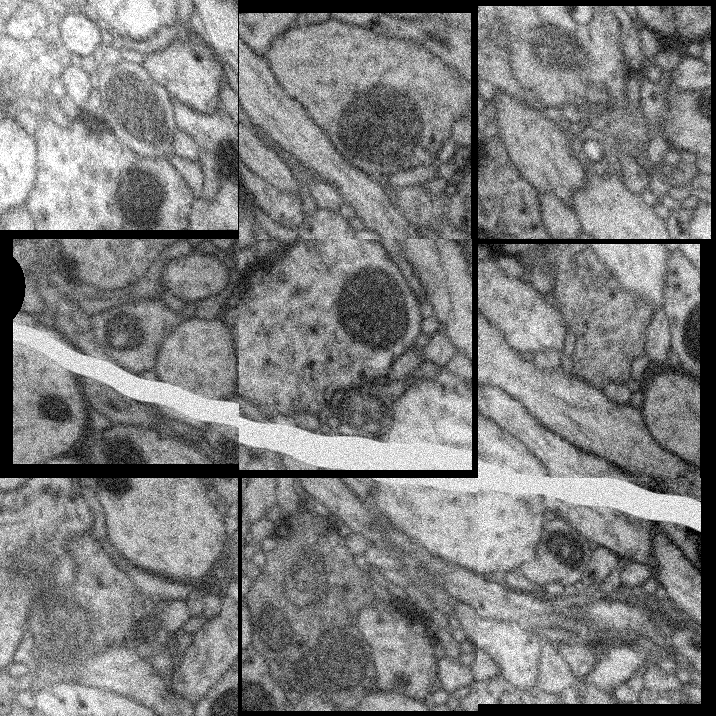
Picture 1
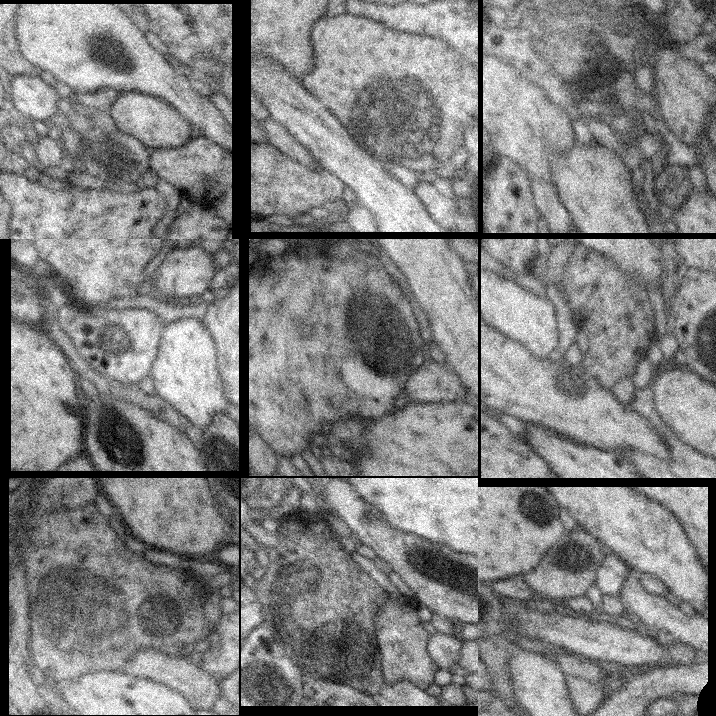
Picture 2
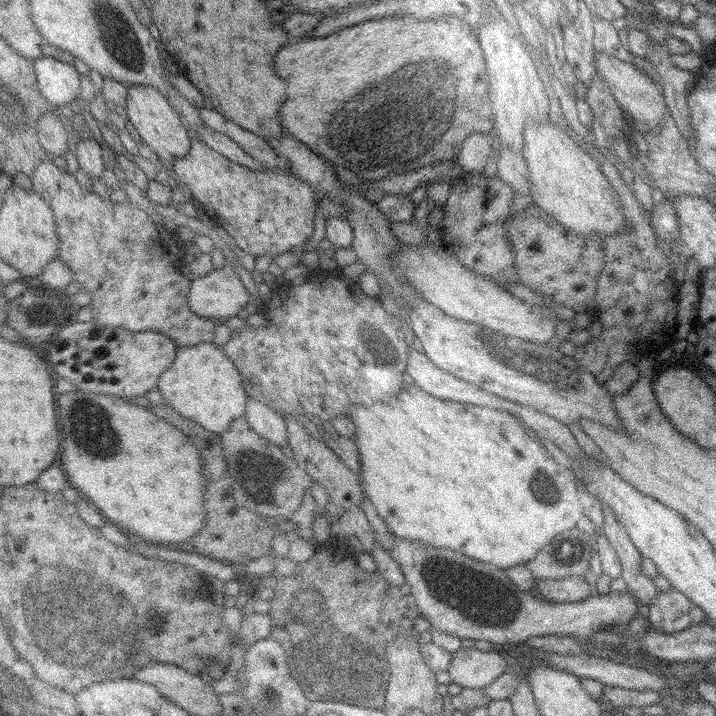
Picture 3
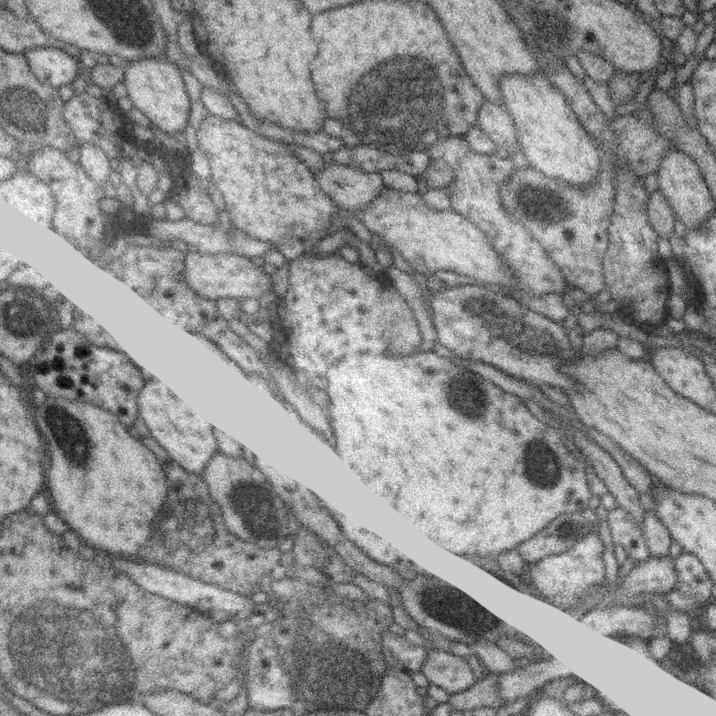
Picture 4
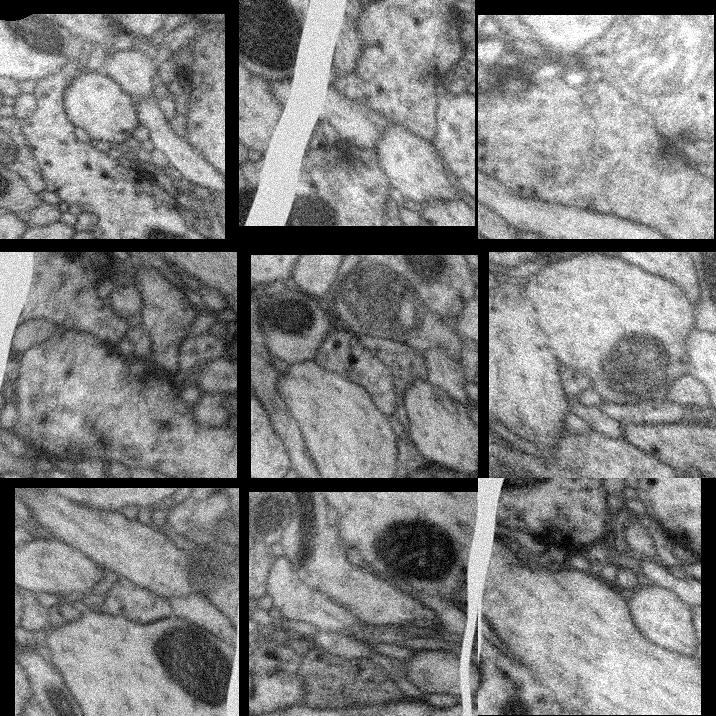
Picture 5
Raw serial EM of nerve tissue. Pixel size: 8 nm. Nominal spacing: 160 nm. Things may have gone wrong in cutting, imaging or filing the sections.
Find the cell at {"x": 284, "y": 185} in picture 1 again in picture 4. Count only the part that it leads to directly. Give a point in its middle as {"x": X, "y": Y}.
{"x": 82, "y": 0}

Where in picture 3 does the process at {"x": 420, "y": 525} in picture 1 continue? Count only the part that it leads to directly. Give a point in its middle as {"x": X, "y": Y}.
{"x": 464, "y": 474}

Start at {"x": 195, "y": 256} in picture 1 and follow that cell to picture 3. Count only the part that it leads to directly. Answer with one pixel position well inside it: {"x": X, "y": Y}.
{"x": 220, "y": 294}

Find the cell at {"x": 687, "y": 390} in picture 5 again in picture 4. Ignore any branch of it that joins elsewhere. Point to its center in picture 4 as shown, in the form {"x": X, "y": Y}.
{"x": 493, "y": 119}

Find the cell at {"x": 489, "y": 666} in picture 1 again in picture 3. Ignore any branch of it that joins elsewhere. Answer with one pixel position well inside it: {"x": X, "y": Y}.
{"x": 469, "y": 668}

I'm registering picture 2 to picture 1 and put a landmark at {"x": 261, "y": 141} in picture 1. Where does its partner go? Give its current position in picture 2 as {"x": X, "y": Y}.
{"x": 274, "y": 129}

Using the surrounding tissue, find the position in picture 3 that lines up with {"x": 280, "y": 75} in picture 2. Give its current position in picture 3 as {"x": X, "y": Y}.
{"x": 241, "y": 102}

